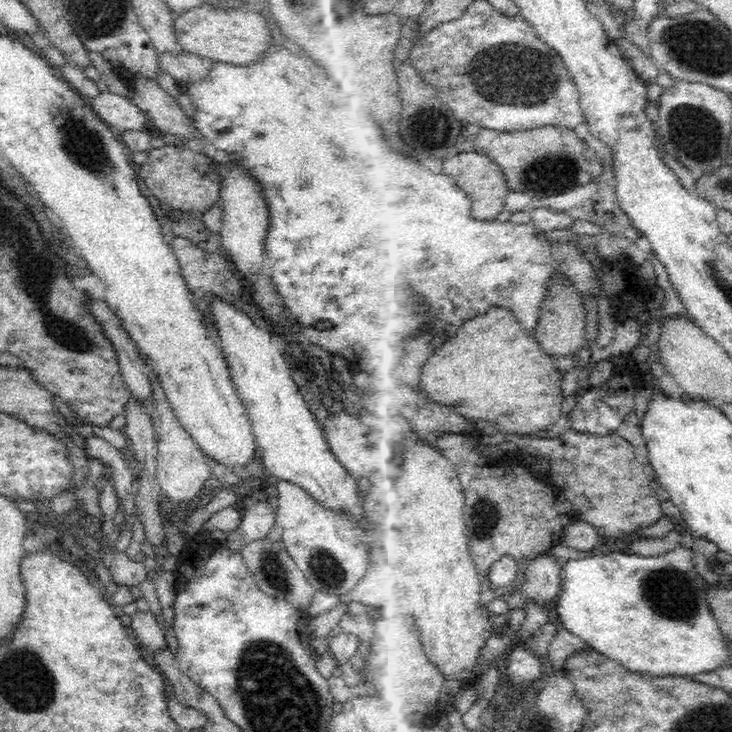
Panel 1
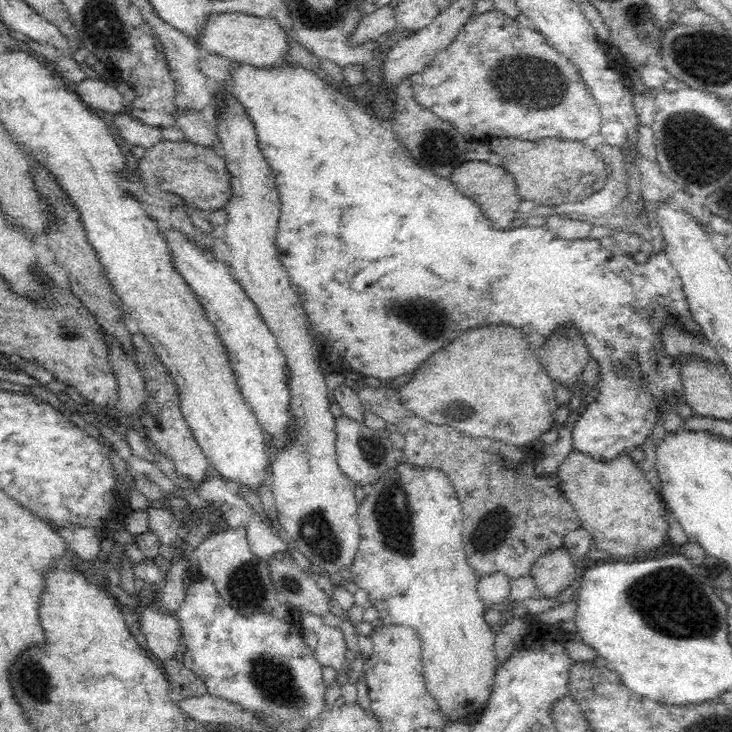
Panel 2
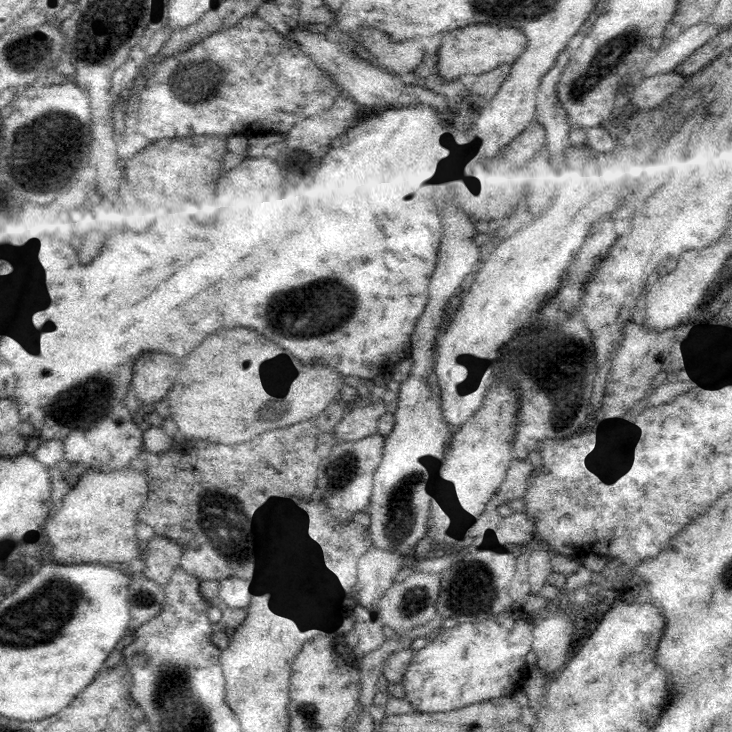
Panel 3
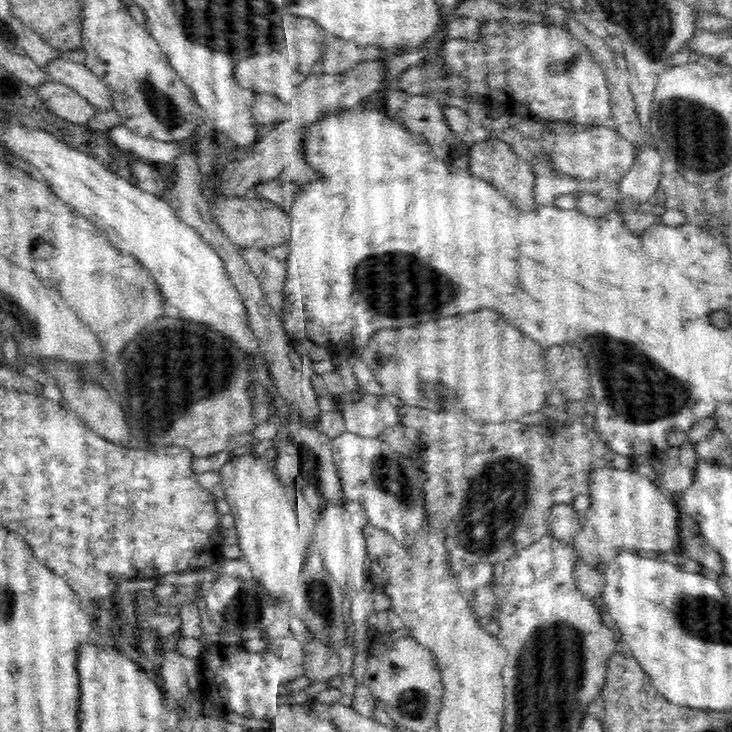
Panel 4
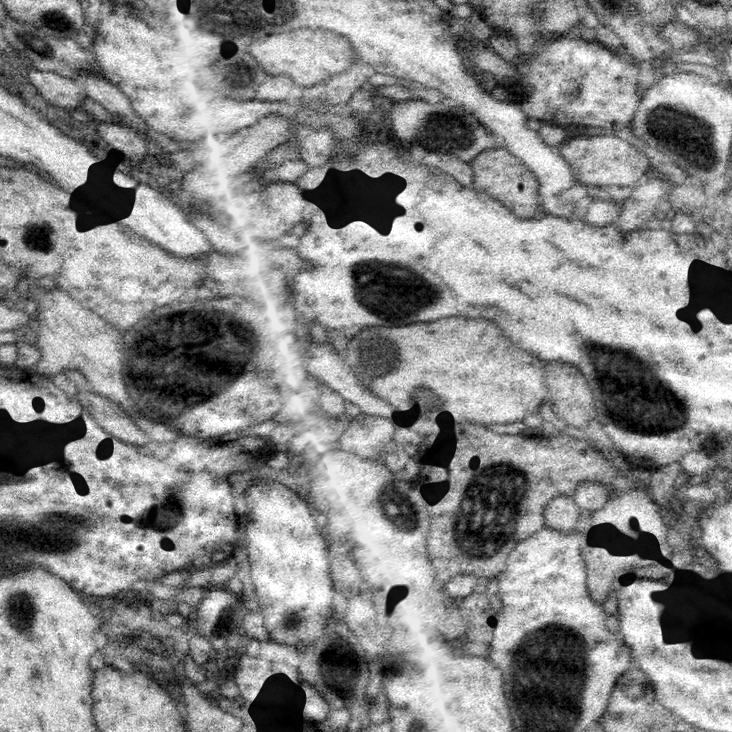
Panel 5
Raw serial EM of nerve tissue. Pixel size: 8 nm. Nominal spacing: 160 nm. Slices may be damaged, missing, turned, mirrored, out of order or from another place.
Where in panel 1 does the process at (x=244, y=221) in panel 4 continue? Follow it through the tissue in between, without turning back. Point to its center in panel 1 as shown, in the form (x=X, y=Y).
(x=180, y=178)

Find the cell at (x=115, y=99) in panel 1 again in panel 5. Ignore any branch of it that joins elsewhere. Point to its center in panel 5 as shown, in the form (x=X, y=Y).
(x=65, y=93)

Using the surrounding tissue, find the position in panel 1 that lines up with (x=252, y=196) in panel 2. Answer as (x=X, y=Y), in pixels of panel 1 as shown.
(x=253, y=206)

